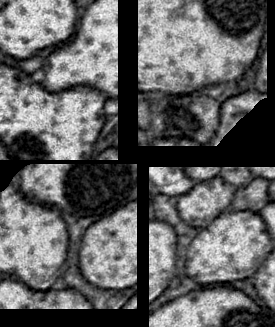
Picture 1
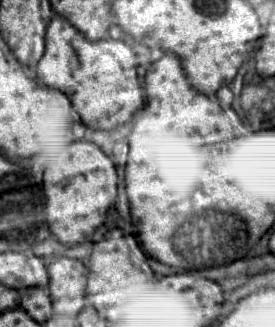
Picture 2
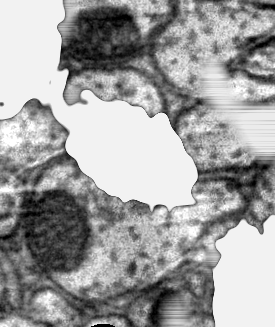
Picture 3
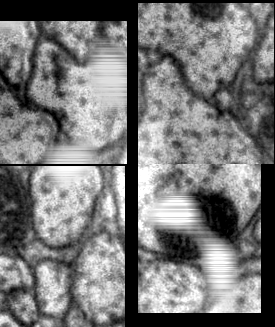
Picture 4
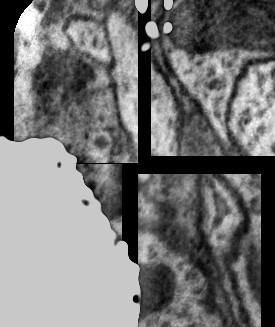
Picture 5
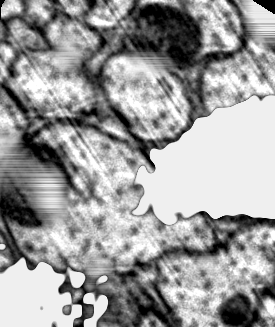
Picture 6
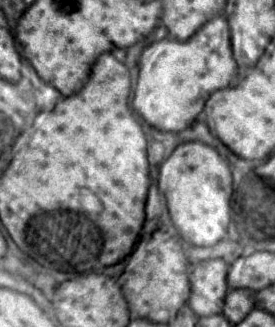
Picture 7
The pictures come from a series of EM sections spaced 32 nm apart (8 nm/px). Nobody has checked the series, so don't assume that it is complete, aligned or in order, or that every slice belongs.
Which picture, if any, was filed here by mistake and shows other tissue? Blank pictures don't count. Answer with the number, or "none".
5

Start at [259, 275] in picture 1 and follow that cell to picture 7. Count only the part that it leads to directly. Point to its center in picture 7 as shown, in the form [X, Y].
[91, 307]

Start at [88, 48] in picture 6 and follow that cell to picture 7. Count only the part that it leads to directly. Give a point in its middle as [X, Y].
[208, 280]

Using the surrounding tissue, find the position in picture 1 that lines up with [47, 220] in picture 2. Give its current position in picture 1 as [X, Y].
[128, 202]

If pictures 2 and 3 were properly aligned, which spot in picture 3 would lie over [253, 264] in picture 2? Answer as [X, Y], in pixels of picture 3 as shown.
[29, 271]

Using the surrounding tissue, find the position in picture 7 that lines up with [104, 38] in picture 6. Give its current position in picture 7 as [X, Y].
[224, 259]

